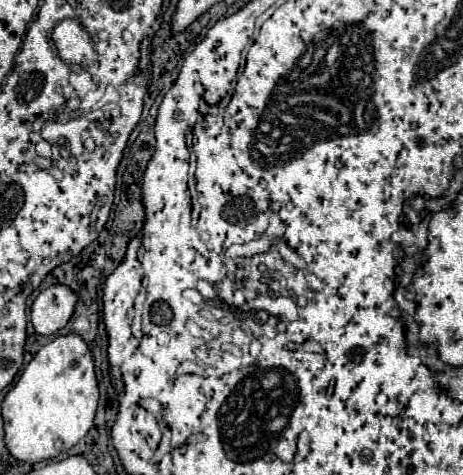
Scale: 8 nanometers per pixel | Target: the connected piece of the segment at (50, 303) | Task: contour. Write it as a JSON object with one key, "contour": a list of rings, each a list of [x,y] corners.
{"contour":[[[48,286],[36,296],[30,308],[30,322],[38,334],[52,336],[66,326],[74,306],[76,294],[68,286]]]}

